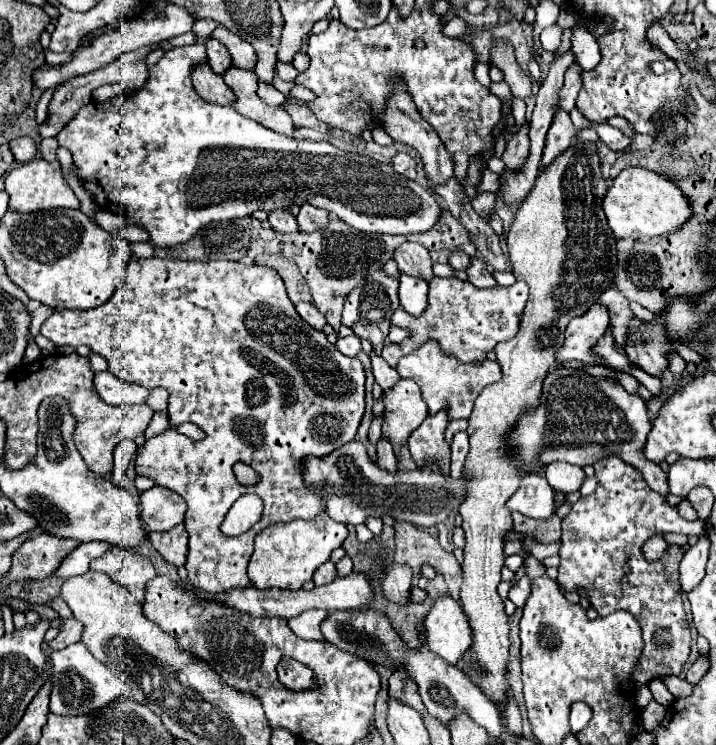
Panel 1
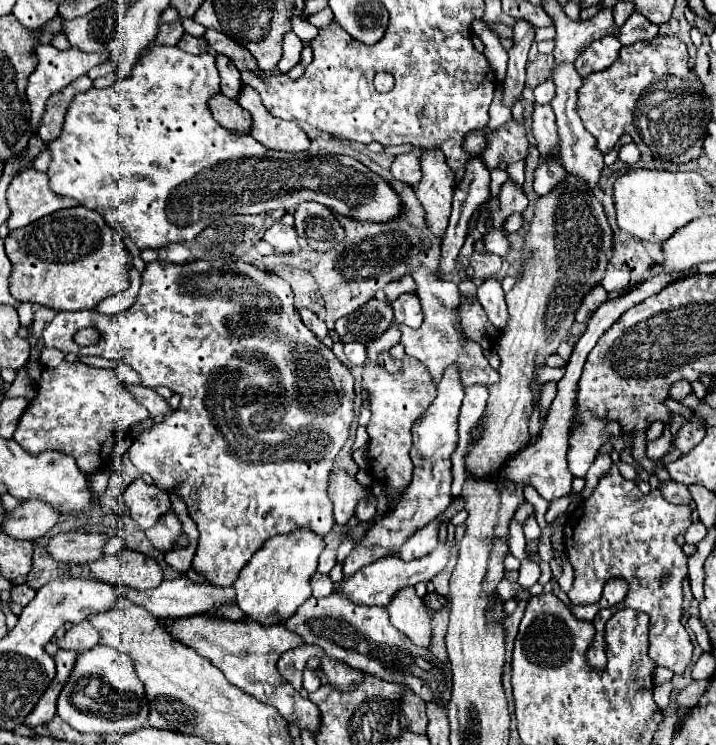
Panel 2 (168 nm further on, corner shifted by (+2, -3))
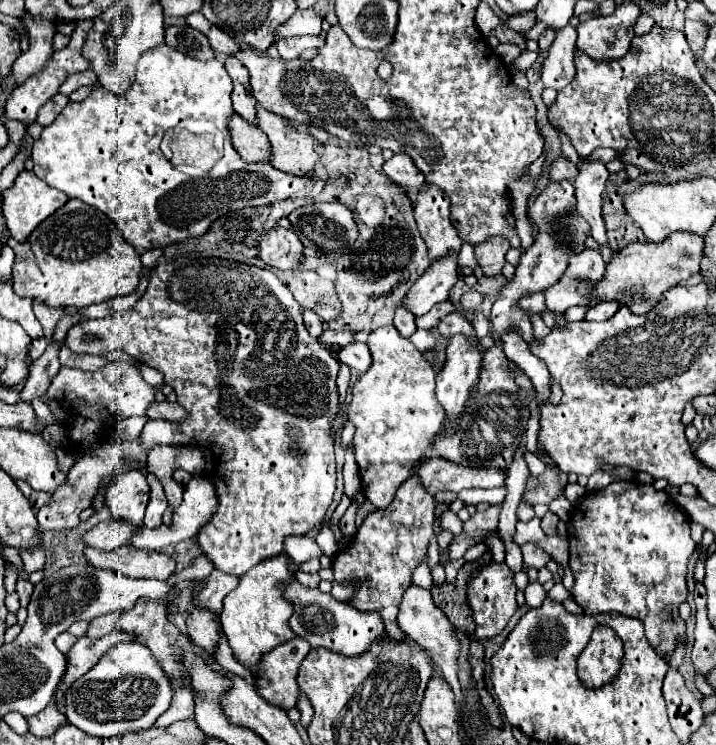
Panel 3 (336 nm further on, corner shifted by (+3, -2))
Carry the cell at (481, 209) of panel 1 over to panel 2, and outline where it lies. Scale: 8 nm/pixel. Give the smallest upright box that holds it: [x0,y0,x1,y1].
[484,227,510,257]

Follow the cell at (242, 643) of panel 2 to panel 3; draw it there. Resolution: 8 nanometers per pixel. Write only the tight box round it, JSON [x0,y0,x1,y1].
[253,638,309,710]

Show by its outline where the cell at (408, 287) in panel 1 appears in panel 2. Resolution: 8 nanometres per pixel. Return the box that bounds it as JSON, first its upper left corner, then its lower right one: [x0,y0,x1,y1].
[392,295,422,329]

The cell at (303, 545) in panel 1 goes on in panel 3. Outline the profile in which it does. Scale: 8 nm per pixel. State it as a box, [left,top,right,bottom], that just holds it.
[221,552,295,666]

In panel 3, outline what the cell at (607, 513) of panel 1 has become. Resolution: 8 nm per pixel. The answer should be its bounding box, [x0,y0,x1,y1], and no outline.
[567,482,695,658]

